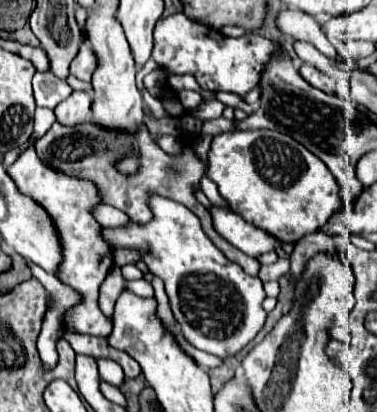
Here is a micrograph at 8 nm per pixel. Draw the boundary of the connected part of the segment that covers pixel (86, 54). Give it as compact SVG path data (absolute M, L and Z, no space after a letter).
M82 44L78 56L70 64L70 74L74 74L82 82L90 82L94 68L96 68L96 56L88 44Z

